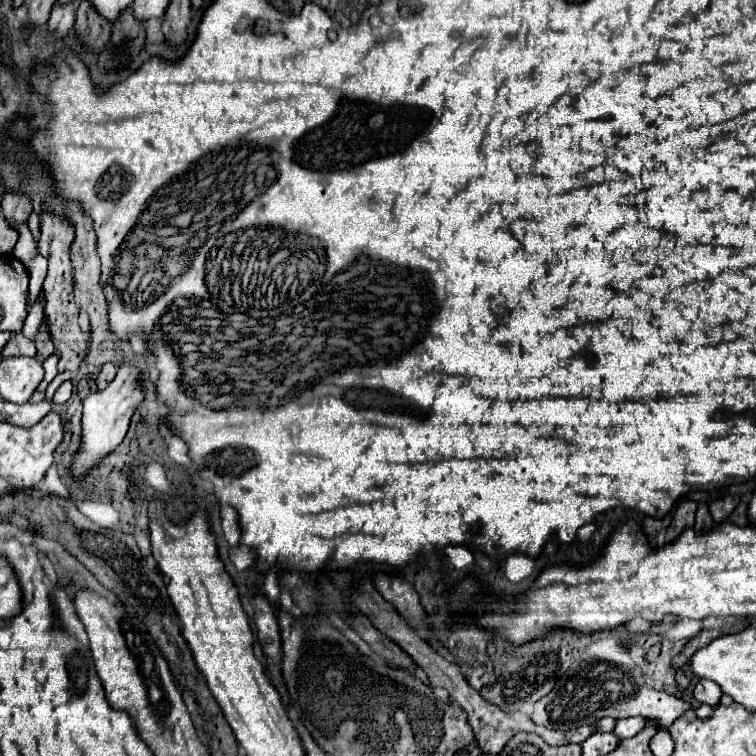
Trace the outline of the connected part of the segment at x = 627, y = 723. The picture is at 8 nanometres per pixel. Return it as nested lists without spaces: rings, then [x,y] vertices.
[[[627,717],[627,719],[619,719],[617,727],[615,727],[615,735],[625,737],[633,737],[637,735],[647,723],[653,723],[653,727],[661,727],[659,719],[647,719],[647,717]]]

